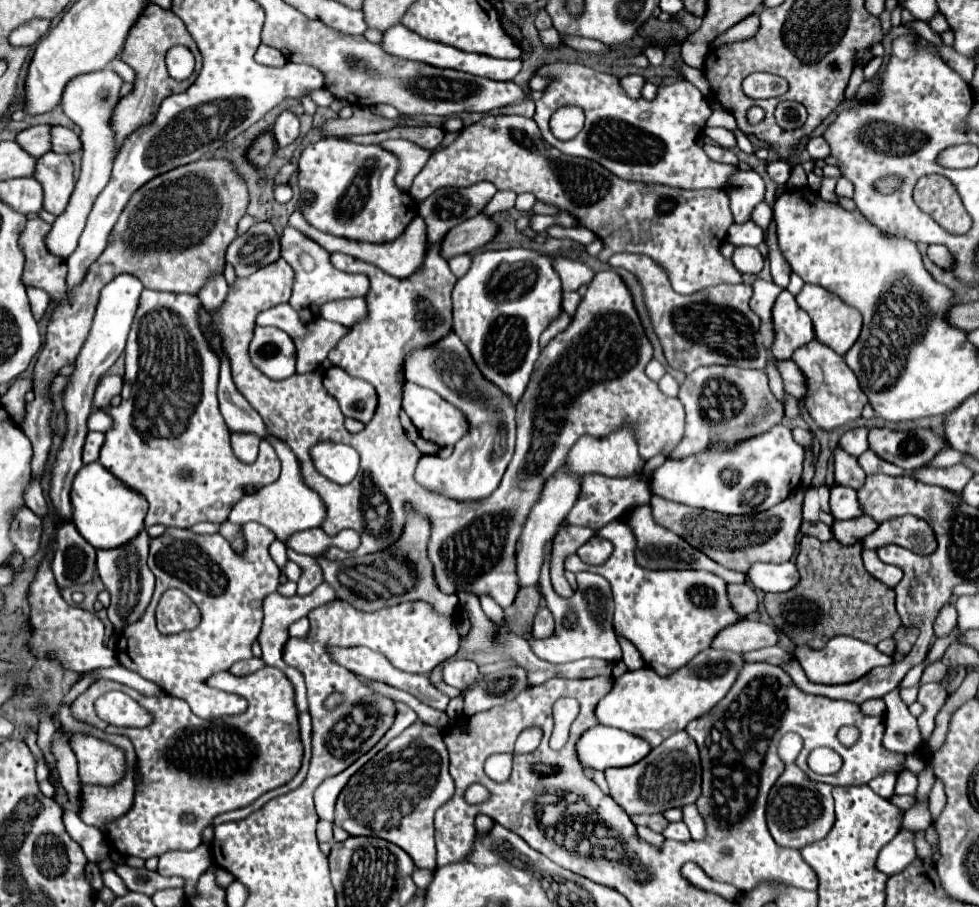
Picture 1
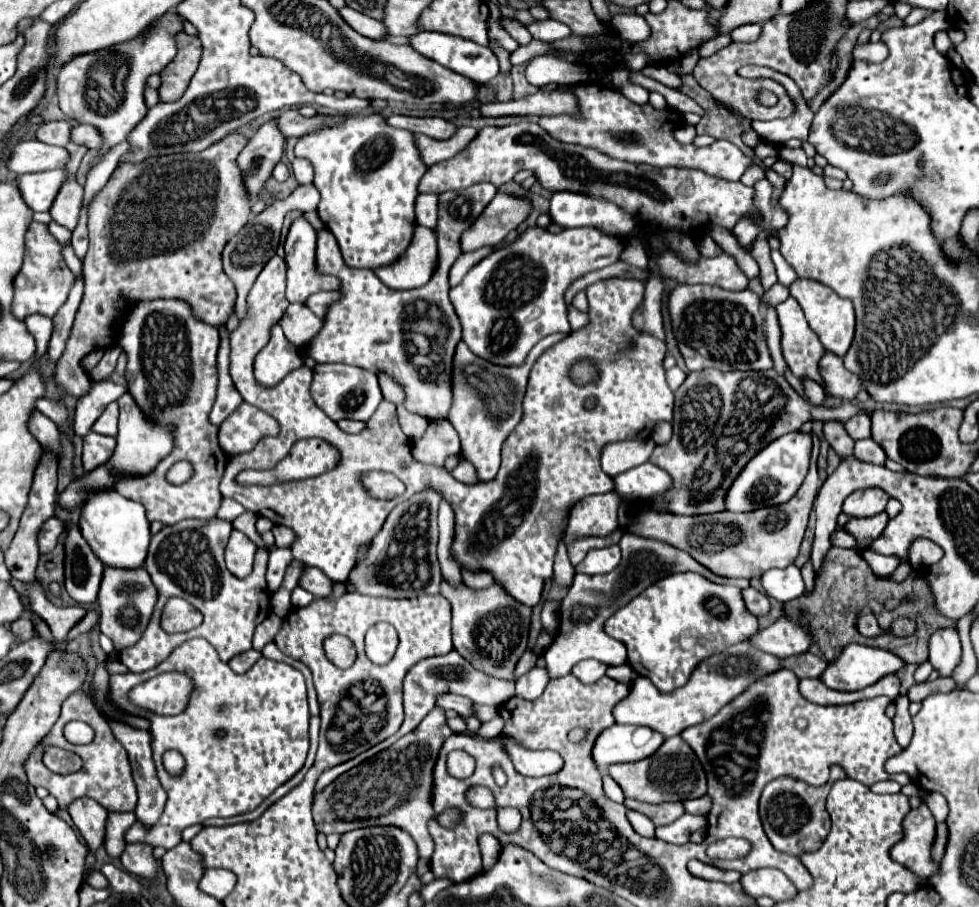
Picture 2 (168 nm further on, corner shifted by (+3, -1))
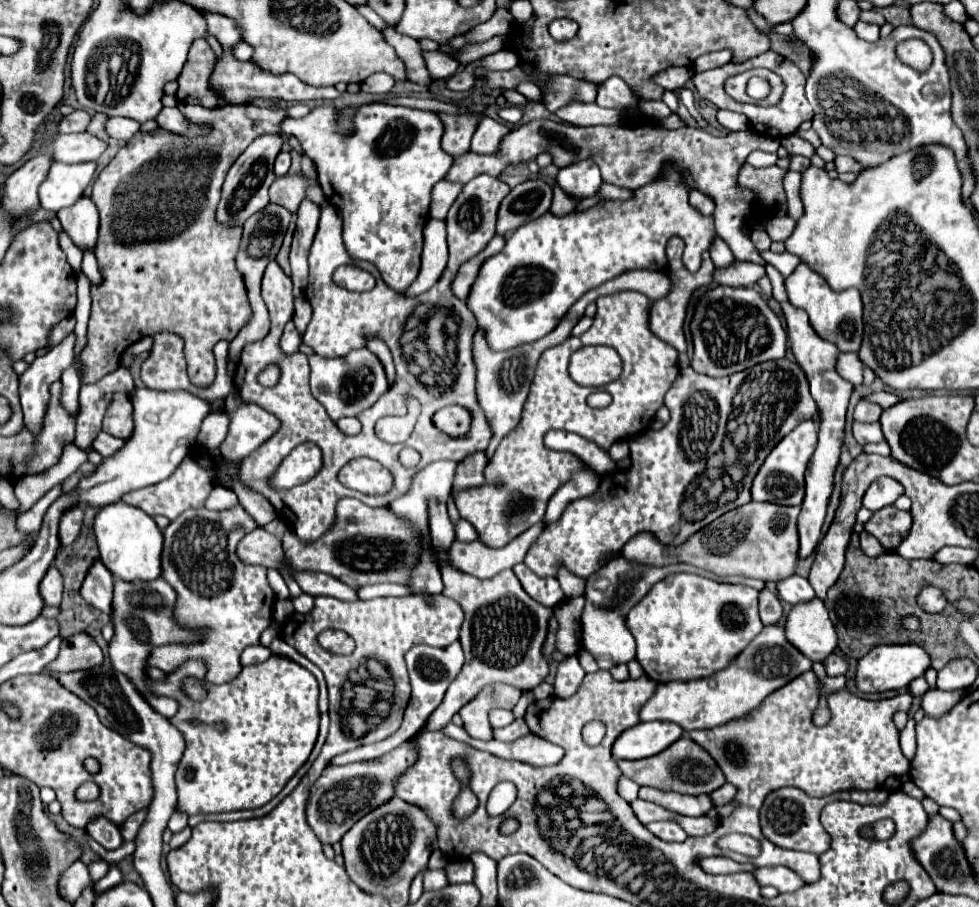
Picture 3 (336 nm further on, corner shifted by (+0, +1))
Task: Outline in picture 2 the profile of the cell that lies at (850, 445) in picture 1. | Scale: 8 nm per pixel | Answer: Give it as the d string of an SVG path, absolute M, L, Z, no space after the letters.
M858 413L846 421L848 435L852 439L866 439L870 437L870 415L868 413Z

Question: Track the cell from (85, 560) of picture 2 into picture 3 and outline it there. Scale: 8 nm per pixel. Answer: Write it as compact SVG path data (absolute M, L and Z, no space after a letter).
M95 561L87 571L87 577L81 585L81 597L103 613L111 613L111 595L113 595L113 577L103 569L101 561Z

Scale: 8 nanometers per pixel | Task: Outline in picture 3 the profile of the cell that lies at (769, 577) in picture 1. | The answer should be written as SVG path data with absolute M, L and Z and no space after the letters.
M791 575L783 581L777 581L777 593L783 601L795 605L799 601L809 601L815 597L815 591L811 589L811 583L801 575Z

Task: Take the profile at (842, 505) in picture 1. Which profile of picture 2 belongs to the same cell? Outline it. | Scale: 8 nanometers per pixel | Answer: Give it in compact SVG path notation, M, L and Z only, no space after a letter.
M864 489L848 495L842 509L848 517L872 517L886 509L886 499L890 499L890 495L882 489Z

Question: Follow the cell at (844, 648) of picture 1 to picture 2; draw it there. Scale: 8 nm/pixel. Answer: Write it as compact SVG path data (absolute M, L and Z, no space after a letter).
M852 643L844 647L840 659L832 661L820 679L836 691L860 691L886 675L898 673L904 665L892 651Z

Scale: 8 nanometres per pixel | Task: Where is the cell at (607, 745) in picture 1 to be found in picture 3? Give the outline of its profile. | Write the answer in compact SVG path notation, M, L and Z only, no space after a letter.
M667 721L637 723L631 729L625 729L611 749L615 759L643 759L661 753L673 741L681 737L681 727Z

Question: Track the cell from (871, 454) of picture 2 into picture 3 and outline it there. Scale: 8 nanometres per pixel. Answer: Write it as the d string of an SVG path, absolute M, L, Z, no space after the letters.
M853 423L853 437L857 439L859 445L869 445L869 443L881 443L885 441L883 431L879 427L879 423Z

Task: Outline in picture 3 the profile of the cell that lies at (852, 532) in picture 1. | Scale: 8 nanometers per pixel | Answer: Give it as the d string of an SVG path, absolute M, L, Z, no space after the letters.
M893 505L875 511L873 517L865 523L865 531L871 533L885 549L891 551L907 535L909 527L911 527L911 513L899 511Z

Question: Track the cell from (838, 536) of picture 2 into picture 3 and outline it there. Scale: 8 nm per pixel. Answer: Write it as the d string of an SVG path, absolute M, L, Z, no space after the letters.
M867 531L859 533L859 545L861 545L863 553L869 557L879 557L881 553L885 553L885 549L879 545L879 541L873 535L869 535Z

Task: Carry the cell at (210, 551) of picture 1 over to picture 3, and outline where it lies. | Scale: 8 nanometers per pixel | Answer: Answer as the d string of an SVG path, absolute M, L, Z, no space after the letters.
M241 505L227 509L223 513L209 511L209 509L189 509L187 513L181 513L179 519L171 521L169 527L163 531L163 579L175 589L177 601L173 609L175 621L185 627L187 631L199 633L199 639L193 643L171 643L161 645L151 651L151 657L147 657L147 665L159 667L161 671L173 671L177 665L181 665L187 659L203 659L209 667L207 677L215 681L216 685L232 681L241 671L239 655L245 647L259 643L261 631L271 623L273 619L273 604L276 601L275 593L271 591L267 583L267 569L265 567L243 565L237 559L235 547L237 543L257 527L257 523L245 513Z

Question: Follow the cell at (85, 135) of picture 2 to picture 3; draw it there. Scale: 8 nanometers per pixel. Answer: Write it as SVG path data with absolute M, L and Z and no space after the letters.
M109 117L105 123L105 131L111 139L119 139L119 141L129 141L137 131L139 131L139 123L133 119L123 119L123 117Z

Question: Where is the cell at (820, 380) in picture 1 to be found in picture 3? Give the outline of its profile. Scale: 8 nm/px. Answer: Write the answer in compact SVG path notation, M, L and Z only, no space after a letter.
M841 353L837 357L837 373L851 381L853 387L859 387L863 383L863 363L859 361L857 353Z

